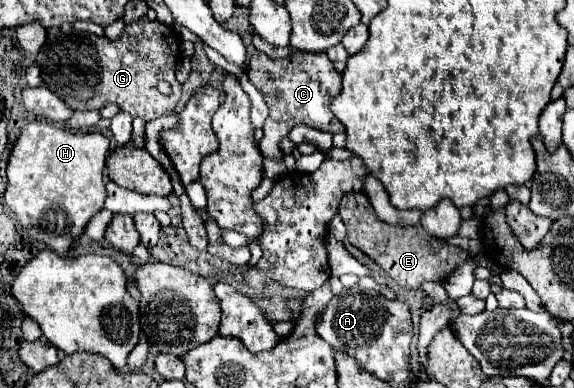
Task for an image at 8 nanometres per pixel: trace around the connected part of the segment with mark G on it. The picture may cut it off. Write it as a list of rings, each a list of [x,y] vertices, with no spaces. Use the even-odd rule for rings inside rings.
[[[139,19],[129,25],[129,35],[117,40],[97,37],[93,33],[73,31],[69,25],[49,29],[47,41],[37,55],[37,67],[47,89],[59,95],[73,111],[101,109],[115,103],[131,117],[141,117],[145,123],[171,113],[181,98],[182,85],[175,76],[180,59],[180,38],[161,21]],[[127,40],[127,43],[124,41]],[[169,41],[173,45],[169,45]],[[165,79],[171,85],[171,95],[157,91],[157,83]]]

